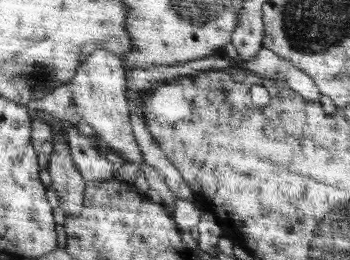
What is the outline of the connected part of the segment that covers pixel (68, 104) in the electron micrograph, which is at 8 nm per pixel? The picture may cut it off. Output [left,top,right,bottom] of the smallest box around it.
[27,48,176,213]

